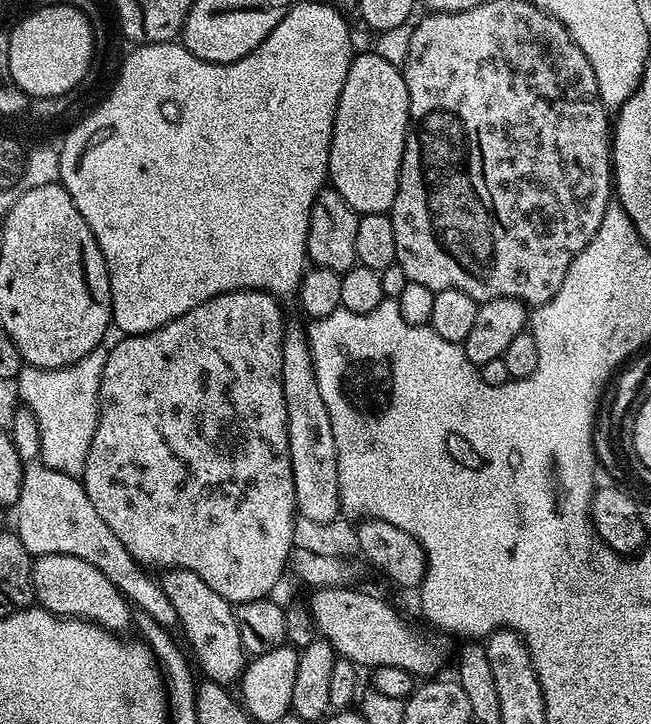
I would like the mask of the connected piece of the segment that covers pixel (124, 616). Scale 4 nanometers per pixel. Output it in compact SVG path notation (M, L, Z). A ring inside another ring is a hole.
M71 554L37 556L32 562L32 581L36 591L35 603L56 616L90 620L117 634L133 623L133 609L118 586L114 586L98 566L90 566L90 562L82 562L82 558L74 558Z

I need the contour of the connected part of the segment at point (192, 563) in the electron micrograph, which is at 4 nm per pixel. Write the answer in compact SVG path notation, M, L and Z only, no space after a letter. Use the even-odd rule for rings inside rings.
M244 288L240 292L218 294L214 298L194 306L194 310L186 310L186 314L174 318L169 324L162 326L156 332L147 332L141 336L125 335L123 338L120 338L124 340L118 341L112 349L107 349L104 357L104 369L102 370L102 382L100 383L100 417L96 423L94 438L90 442L90 454L86 454L86 466L84 467L84 475L82 477L86 498L90 498L90 503L94 506L94 510L98 510L98 515L102 518L102 522L106 522L106 526L110 526L110 530L114 530L118 542L122 542L122 546L126 546L126 550L130 550L130 554L139 564L144 565L149 570L155 570L155 568L160 568L159 570L171 570L174 568L190 570L194 574L198 574L198 578L202 578L202 582L206 582L206 586L210 586L210 590L214 590L214 594L218 594L233 606L242 602L263 600L275 593L272 591L275 590L276 583L283 576L286 576L288 556L291 554L294 541L296 540L294 538L296 536L298 513L296 511L296 499L294 498L294 472L290 466L288 431L286 430L286 398L282 390L282 358L284 357L286 319L284 320L284 312L280 309L280 304L281 301L277 297L272 296L269 292L260 292L256 288Z

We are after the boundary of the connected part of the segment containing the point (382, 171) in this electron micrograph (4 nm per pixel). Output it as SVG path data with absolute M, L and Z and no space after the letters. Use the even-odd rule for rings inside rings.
M374 50L353 55L352 65L346 74L338 110L332 127L332 141L328 151L328 180L342 198L358 214L379 212L388 214L398 194L400 167L404 157L404 143L408 140L408 91L404 73L399 67L380 58Z

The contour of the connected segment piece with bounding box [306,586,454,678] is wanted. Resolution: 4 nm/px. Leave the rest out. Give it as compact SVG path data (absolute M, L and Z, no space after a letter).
M356 586L318 588L311 594L313 595L312 601L307 601L306 607L314 618L317 633L330 642L337 657L349 660L361 669L375 670L382 666L398 666L409 672L413 678L436 678L443 673L440 671L443 670L444 663L447 660L449 663L450 657L453 655L454 648L448 645L447 638L449 639L449 637L447 635L432 634L436 636L427 636L424 632L419 633L392 605L387 604L380 596L359 592Z

